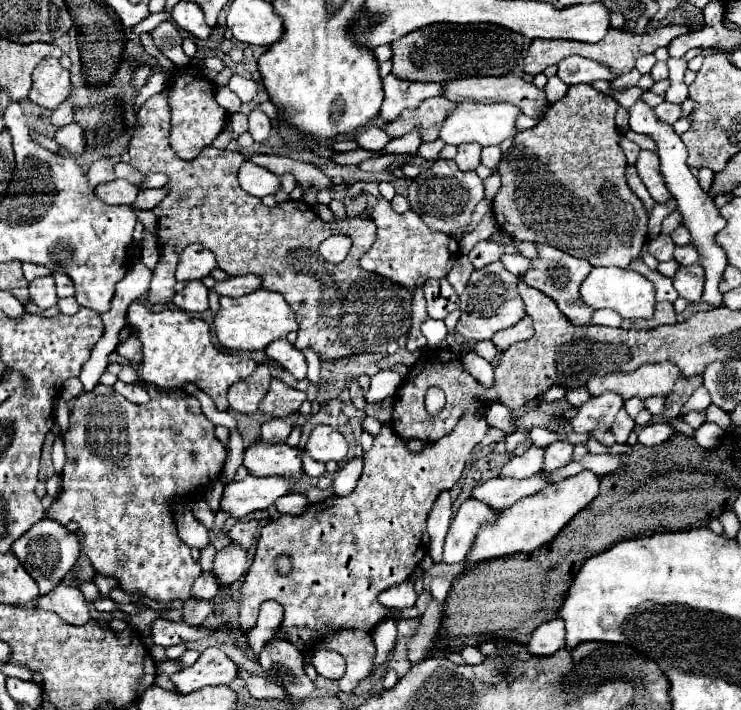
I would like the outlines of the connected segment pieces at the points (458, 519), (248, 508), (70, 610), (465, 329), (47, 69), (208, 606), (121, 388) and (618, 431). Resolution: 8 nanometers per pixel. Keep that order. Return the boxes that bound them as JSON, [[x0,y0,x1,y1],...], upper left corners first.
[[442,499,496,563],[220,475,290,517],[38,583,92,625],[456,261,524,343],[28,57,70,109],[182,599,216,627],[113,380,150,405],[612,409,636,443]]

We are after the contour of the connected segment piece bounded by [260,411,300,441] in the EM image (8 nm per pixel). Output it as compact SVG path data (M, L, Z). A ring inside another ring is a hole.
M300 411L290 413L284 419L270 419L260 429L262 441L286 441L288 435L290 435L290 431L292 431L292 427L294 427L294 421L298 417L300 417Z

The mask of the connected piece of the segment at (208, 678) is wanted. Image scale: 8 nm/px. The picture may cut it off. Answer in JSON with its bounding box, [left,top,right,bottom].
[172,647,238,693]

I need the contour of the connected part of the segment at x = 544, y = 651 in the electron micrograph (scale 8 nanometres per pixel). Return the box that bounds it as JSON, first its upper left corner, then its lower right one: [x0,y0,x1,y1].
[528,617,566,655]

